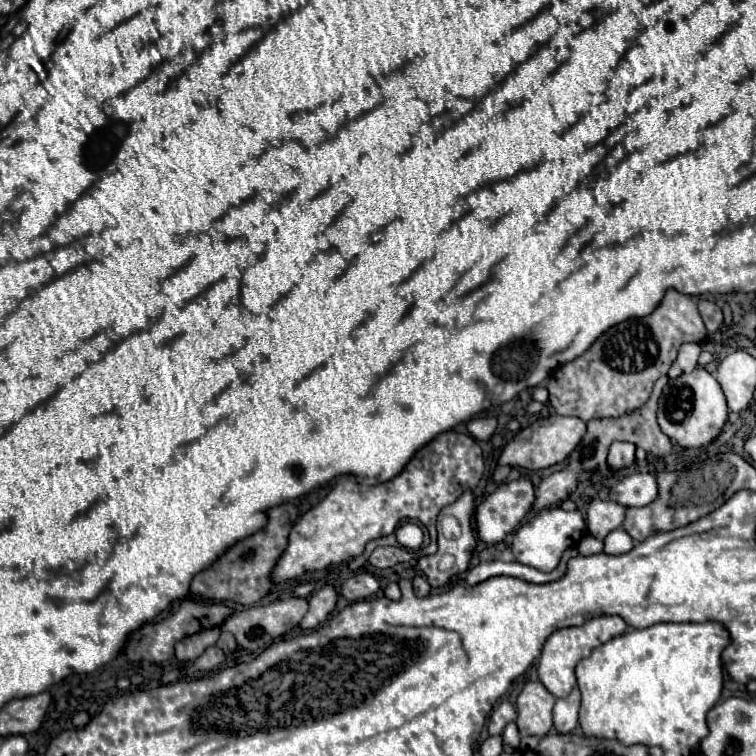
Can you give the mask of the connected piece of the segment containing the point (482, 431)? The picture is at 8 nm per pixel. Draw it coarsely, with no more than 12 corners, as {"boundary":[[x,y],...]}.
{"boundary":[[475,418],[467,430],[477,440],[489,440],[495,432],[493,418]]}

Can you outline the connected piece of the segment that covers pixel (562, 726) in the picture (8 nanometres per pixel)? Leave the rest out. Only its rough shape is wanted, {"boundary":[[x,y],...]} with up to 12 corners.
{"boundary":[[573,688],[559,698],[553,710],[555,730],[561,734],[577,728],[581,694]]}

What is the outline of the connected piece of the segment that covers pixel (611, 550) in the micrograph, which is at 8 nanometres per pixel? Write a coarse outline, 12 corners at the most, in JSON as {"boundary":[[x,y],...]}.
{"boundary":[[623,528],[609,532],[603,552],[625,554],[633,540]]}

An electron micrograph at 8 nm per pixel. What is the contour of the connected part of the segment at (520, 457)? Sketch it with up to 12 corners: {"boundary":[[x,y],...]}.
{"boundary":[[577,416],[521,430],[499,464],[531,470],[563,462],[585,434]]}

